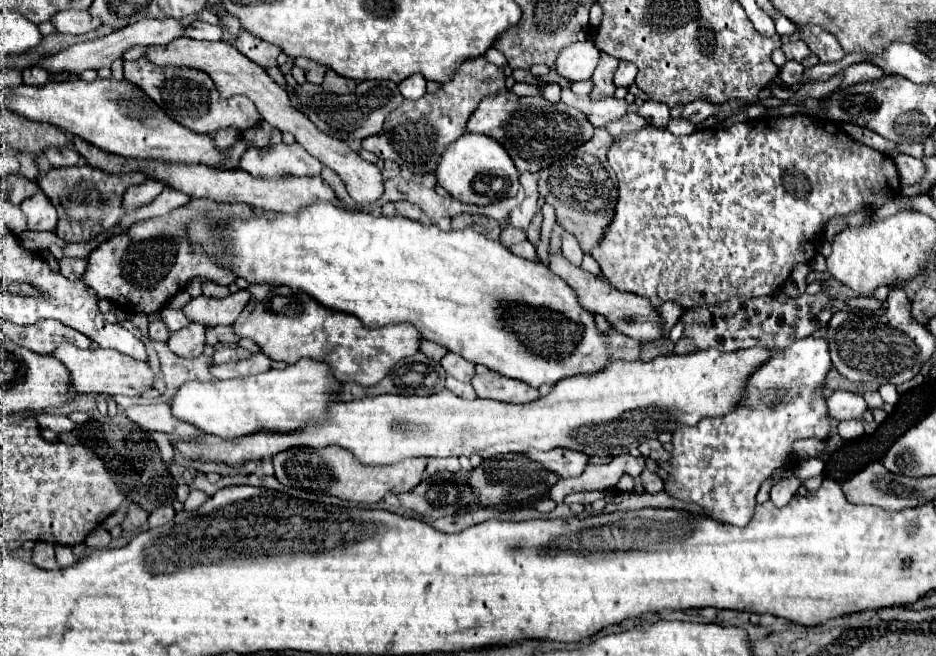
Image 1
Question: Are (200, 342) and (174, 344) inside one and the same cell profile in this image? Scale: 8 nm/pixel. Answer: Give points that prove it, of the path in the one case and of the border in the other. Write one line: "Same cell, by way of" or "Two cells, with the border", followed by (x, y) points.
Same cell, by way of (187, 340)

